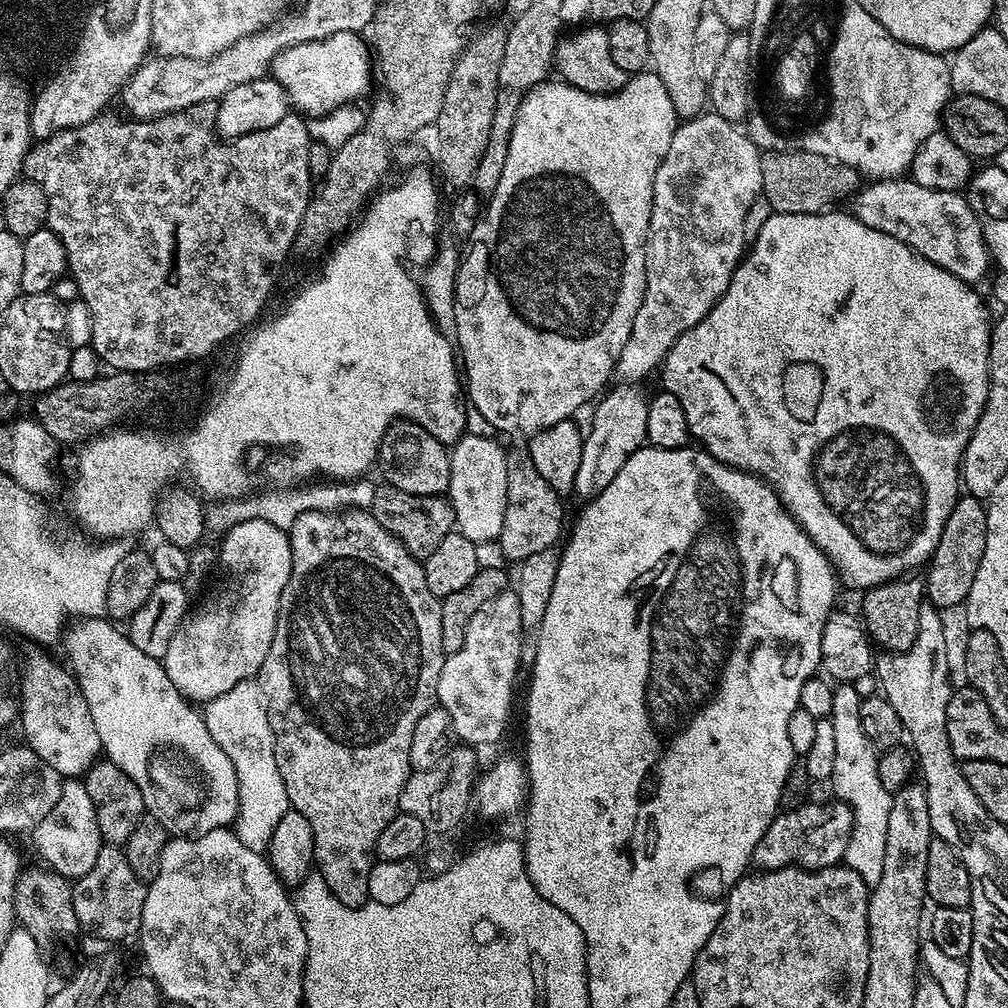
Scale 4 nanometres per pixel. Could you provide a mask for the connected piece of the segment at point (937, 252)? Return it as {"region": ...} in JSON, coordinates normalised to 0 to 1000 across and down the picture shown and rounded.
{"region":[[[903,177],[869,179],[860,187],[852,188],[848,195],[847,213],[859,224],[875,228],[891,236],[916,258],[946,272],[957,282],[967,283],[982,266],[980,244],[972,227],[966,208],[952,190],[936,190],[919,185],[911,185]]]}

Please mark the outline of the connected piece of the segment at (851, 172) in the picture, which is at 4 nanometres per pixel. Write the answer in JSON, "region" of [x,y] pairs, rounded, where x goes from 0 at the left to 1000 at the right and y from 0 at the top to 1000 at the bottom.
{"region":[[[804,150],[759,152],[755,159],[757,195],[772,211],[812,211],[826,205],[827,200],[842,196],[854,186],[853,171],[838,163],[831,164],[821,156]]]}

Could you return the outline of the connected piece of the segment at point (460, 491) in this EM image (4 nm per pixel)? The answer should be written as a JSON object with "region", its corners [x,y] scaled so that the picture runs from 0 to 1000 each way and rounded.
{"region":[[[461,431],[447,441],[443,495],[448,498],[452,524],[472,541],[495,537],[502,507],[503,454],[501,441],[484,433]]]}

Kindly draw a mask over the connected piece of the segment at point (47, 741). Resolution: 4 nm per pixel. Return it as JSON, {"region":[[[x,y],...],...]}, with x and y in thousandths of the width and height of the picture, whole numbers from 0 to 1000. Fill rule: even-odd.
{"region":[[[43,642],[29,643],[32,644],[24,651],[24,663],[22,659],[22,670],[18,675],[18,718],[24,721],[27,741],[34,743],[46,760],[54,760],[57,771],[82,771],[96,757],[101,746],[97,724],[93,724],[93,712],[89,712],[89,700],[85,700],[85,692],[75,678],[75,672],[63,658],[60,660],[51,655]]]}

